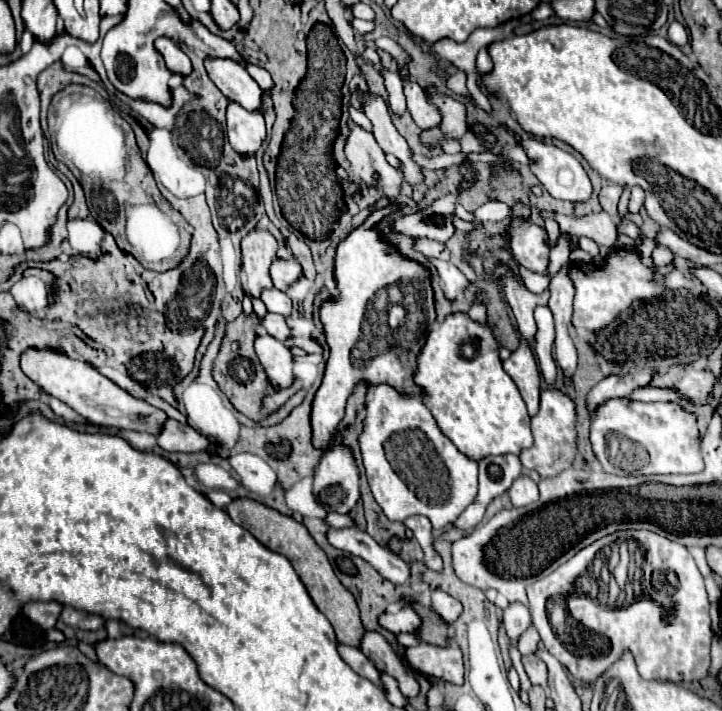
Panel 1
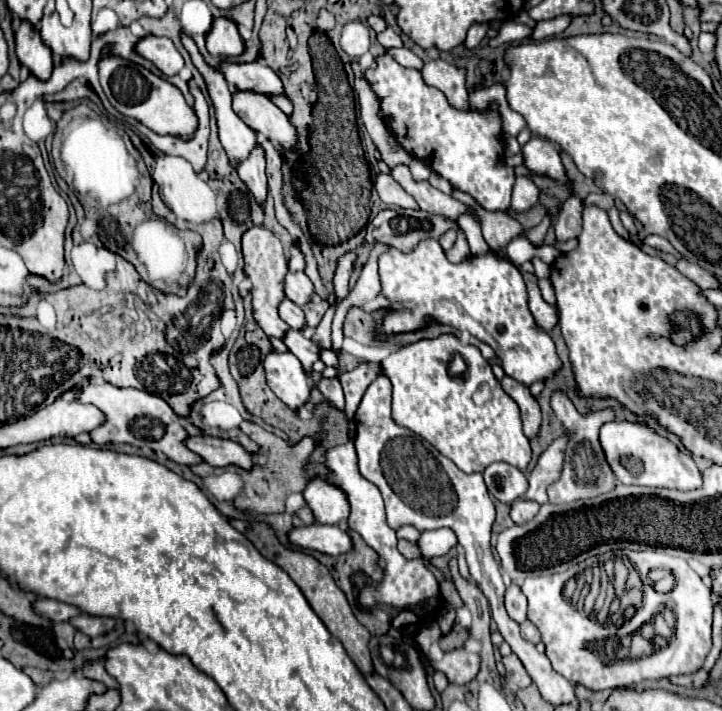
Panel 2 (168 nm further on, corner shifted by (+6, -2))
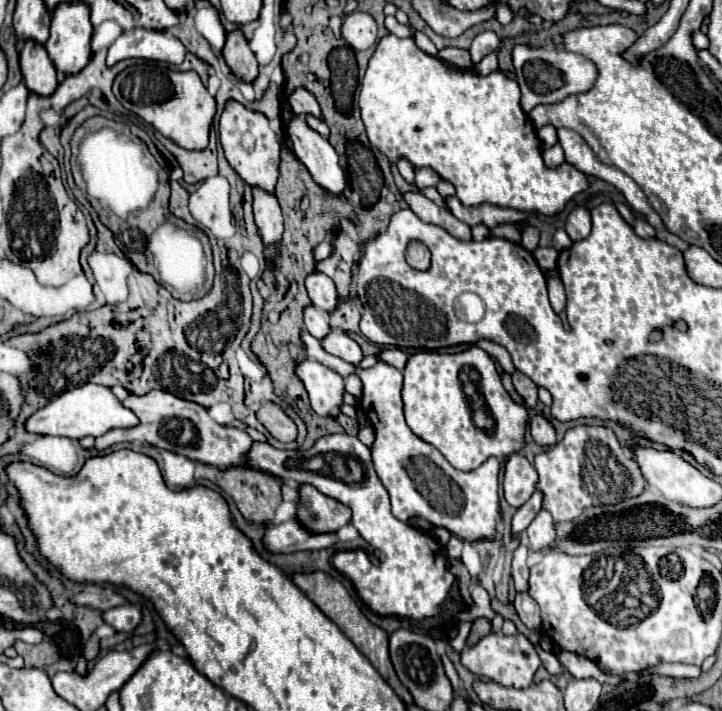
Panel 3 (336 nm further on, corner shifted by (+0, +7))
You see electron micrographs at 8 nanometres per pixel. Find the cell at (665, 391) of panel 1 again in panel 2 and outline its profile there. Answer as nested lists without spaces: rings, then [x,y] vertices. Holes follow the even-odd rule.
[[[557,391],[551,399],[551,407],[553,407],[553,413],[555,417],[561,421],[561,425],[565,427],[565,435],[569,437],[567,441],[567,447],[565,447],[565,459],[563,459],[563,471],[561,471],[561,477],[557,481],[553,481],[549,487],[547,487],[547,493],[549,493],[549,501],[553,505],[559,505],[559,503],[571,503],[571,501],[577,501],[577,499],[587,499],[587,497],[597,497],[597,495],[603,495],[603,493],[609,493],[615,489],[615,475],[605,459],[605,453],[601,449],[601,443],[599,443],[599,429],[613,421],[615,419],[615,413],[611,409],[605,409],[605,411],[599,411],[597,413],[597,421],[593,421],[591,415],[581,415],[573,403],[567,399],[565,393]]]

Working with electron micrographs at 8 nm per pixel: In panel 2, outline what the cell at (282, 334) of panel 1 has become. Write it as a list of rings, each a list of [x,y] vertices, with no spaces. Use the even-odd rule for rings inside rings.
[[[299,331],[287,333],[287,337],[285,337],[283,341],[285,341],[285,345],[291,349],[291,353],[303,363],[305,371],[311,371],[311,365],[319,359],[319,355],[321,355],[321,351],[323,351],[321,345],[317,345],[315,341],[303,337],[303,333],[299,333]]]

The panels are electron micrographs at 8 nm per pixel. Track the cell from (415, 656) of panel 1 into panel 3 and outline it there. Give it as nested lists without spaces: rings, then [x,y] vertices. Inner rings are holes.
[[[491,632],[485,638],[481,638],[475,646],[465,648],[461,652],[461,664],[481,678],[489,678],[501,686],[521,690],[521,688],[529,688],[529,684],[533,682],[535,670],[541,666],[541,660],[539,660],[537,652],[533,650],[531,642],[523,634],[505,636],[505,634]]]

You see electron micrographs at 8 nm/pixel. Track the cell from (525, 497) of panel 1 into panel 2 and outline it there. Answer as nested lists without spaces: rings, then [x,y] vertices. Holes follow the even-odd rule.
[[[523,497],[519,501],[515,501],[515,505],[511,505],[511,517],[517,525],[525,525],[527,521],[531,521],[539,511],[539,505],[535,505],[535,501],[523,501]]]

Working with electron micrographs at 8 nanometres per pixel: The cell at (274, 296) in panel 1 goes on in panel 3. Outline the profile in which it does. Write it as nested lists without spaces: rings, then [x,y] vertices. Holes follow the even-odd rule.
[[[305,308],[305,328],[309,330],[311,336],[315,336],[317,340],[323,338],[329,332],[329,324],[325,318],[325,312],[321,312],[319,308]]]

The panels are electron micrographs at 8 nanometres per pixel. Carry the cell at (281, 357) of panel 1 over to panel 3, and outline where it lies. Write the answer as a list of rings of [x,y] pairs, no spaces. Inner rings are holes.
[[[305,358],[297,364],[297,378],[305,384],[311,408],[319,416],[333,416],[343,402],[343,378],[321,362]]]

